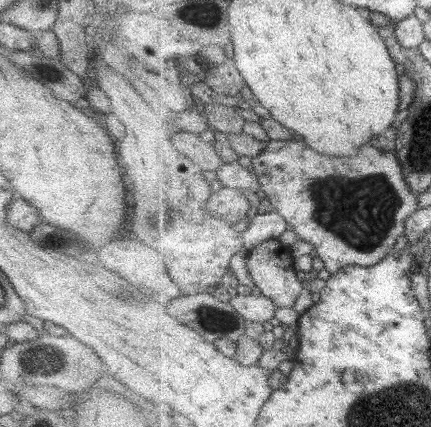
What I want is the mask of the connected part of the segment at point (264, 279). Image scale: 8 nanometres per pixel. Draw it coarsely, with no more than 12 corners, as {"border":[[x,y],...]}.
{"border":[[272,239],[248,251],[252,282],[278,308],[304,286],[290,246]]}

